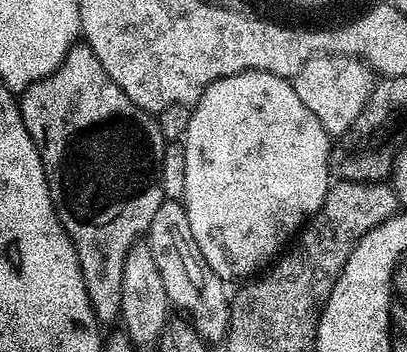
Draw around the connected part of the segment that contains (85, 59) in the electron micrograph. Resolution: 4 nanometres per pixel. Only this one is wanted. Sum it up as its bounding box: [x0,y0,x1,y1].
[18,44,166,324]

